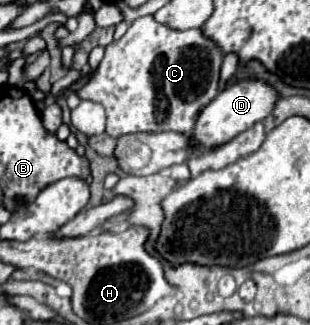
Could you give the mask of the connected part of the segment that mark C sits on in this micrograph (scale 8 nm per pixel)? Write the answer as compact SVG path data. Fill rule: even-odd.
M153 16L137 18L123 38L105 46L105 56L89 82L75 90L81 100L93 100L105 108L107 134L119 138L133 132L181 132L191 134L199 112L219 92L221 50L199 30L169 30Z

